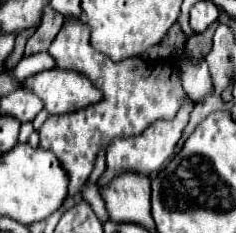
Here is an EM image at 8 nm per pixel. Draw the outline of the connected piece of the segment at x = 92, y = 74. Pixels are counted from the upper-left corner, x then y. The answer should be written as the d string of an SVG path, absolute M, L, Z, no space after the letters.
M68 22L58 32L50 46L50 56L56 60L56 66L62 70L74 70L84 74L94 82L100 84L104 98L94 106L86 106L76 110L74 114L56 114L48 116L48 120L38 130L40 134L40 148L54 152L60 160L62 168L68 174L68 198L76 196L84 182L88 180L90 172L94 170L96 156L110 140L118 136L134 136L140 134L148 124L154 120L170 120L180 110L182 102L188 102L188 94L182 88L180 80L180 66L168 60L144 62L140 58L128 58L126 62L112 62L110 58L98 54L90 46L90 28L82 22Z

